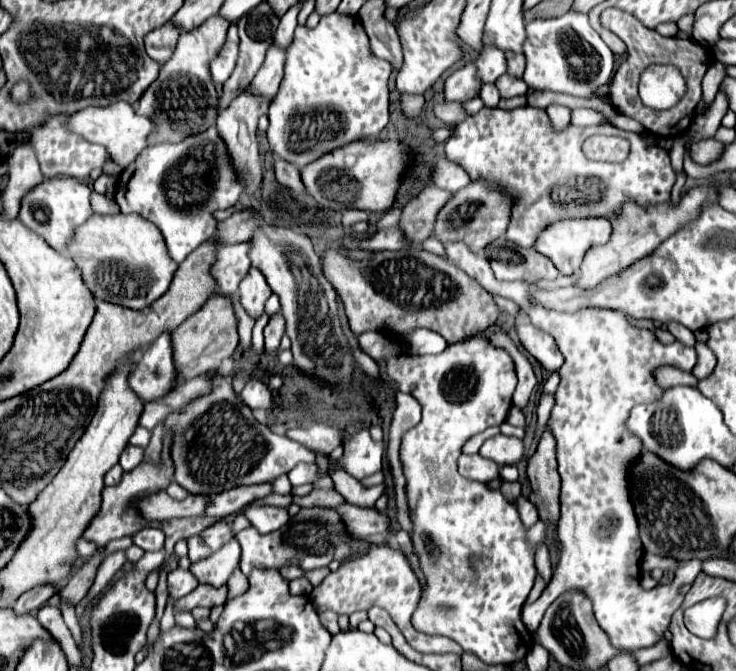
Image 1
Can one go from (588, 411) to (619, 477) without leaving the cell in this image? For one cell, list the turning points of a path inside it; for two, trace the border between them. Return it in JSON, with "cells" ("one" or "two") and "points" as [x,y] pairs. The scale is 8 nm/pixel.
{"cells":"one","points":[[610,439]]}

